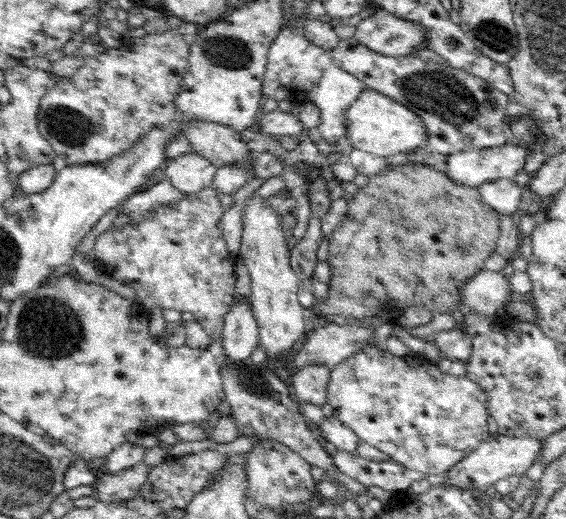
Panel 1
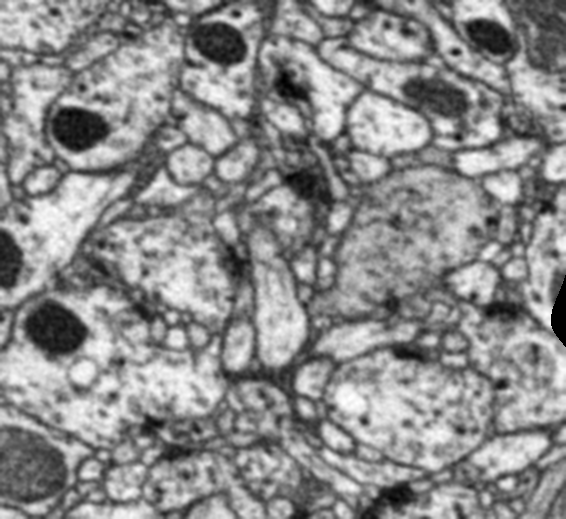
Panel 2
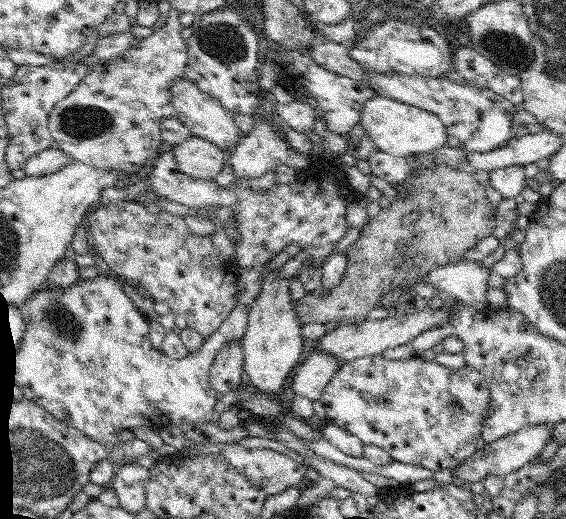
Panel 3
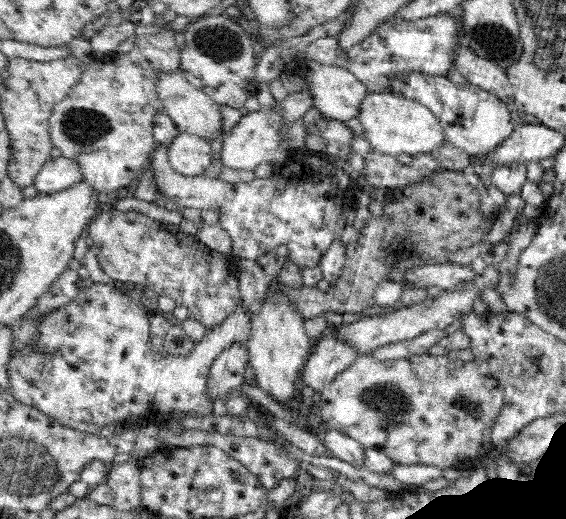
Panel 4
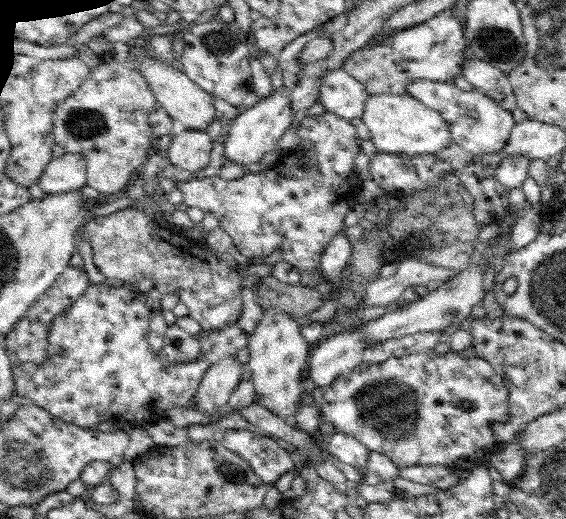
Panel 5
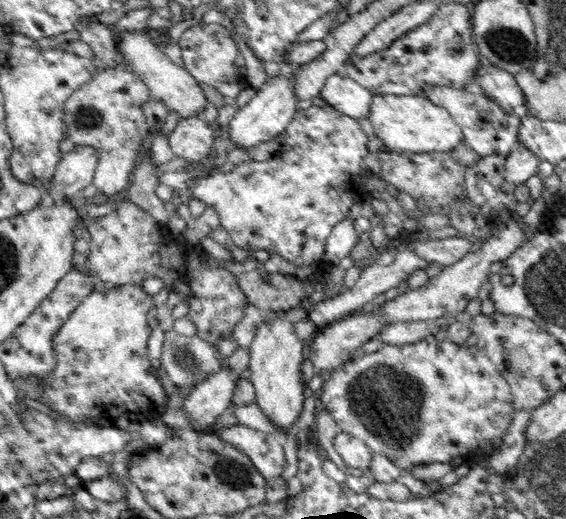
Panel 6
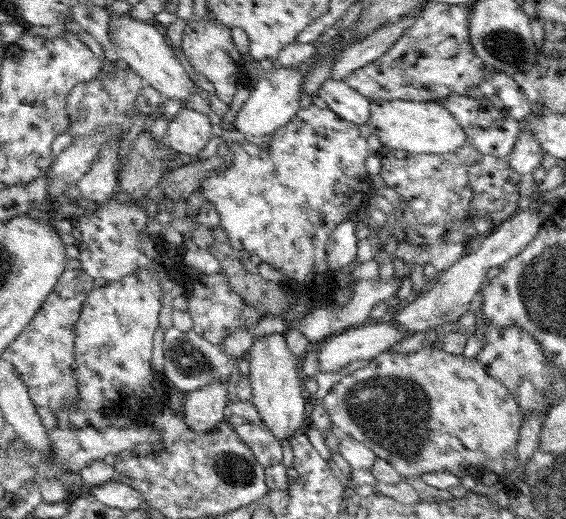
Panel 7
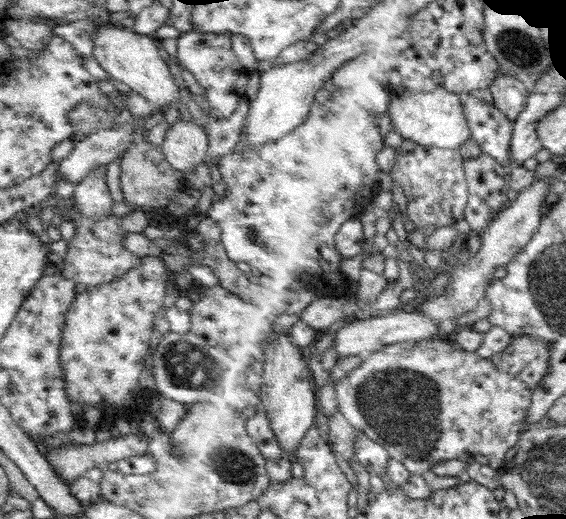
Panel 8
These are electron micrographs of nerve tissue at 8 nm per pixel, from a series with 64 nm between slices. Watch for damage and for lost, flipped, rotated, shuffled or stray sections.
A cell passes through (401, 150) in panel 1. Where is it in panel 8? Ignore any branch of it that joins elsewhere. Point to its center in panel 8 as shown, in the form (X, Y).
(438, 119)

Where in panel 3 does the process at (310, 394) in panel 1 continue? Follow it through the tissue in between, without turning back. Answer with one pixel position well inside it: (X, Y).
(313, 376)

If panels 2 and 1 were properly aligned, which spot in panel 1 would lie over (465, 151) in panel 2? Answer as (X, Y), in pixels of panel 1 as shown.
(467, 154)

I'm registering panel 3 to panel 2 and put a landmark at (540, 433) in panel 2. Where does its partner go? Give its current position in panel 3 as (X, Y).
(527, 438)

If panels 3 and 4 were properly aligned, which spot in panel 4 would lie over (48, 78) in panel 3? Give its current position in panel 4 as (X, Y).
(41, 76)

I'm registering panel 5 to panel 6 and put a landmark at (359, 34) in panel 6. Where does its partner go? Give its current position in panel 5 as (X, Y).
(362, 32)

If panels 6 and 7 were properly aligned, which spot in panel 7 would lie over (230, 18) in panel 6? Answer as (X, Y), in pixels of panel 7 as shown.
(229, 16)

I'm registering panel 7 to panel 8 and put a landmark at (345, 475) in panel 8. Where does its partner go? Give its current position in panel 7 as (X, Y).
(334, 476)

